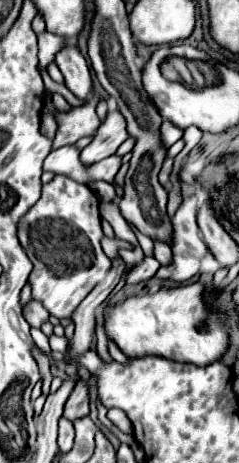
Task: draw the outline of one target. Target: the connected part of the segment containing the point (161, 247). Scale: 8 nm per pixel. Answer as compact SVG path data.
M154 240L154 258L160 264L168 264L170 262L170 246L162 240Z

